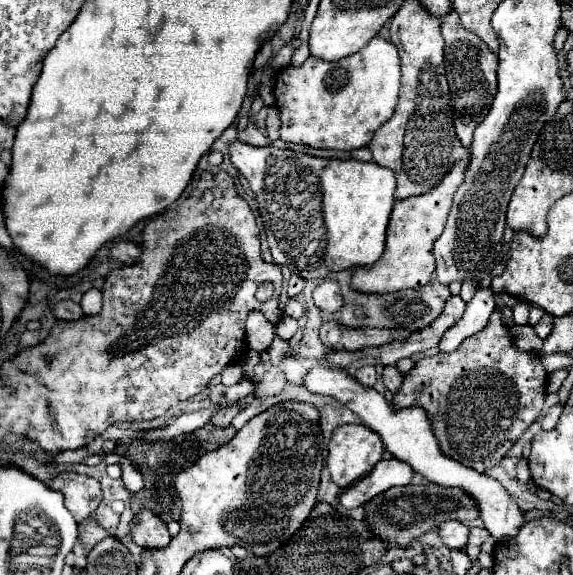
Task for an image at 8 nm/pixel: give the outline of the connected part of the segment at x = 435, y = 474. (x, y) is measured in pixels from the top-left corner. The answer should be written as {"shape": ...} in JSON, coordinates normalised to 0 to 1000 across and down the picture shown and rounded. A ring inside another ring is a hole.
{"shape":[[[551,635],[538,645],[531,656],[531,670],[541,680],[551,680],[558,687],[579,687],[590,697],[604,701],[607,711],[614,711],[639,743],[646,743],[653,753],[663,757],[670,777],[695,795],[698,802],[709,802],[726,823],[743,830],[750,840],[761,840],[768,847],[803,847],[810,850],[831,875],[838,903],[845,906],[845,917],[855,923],[855,930],[873,941],[880,934],[897,934],[904,927],[904,917],[914,913],[911,889],[894,871],[887,854],[876,847],[873,837],[859,833],[855,826],[824,819],[820,812],[810,812],[806,805],[778,795],[764,774],[764,763],[757,760],[750,729],[736,708],[705,708],[702,715],[688,708],[684,697],[677,697],[667,683],[646,673],[632,673],[621,659],[607,656],[600,645],[586,638],[562,638]]]}

